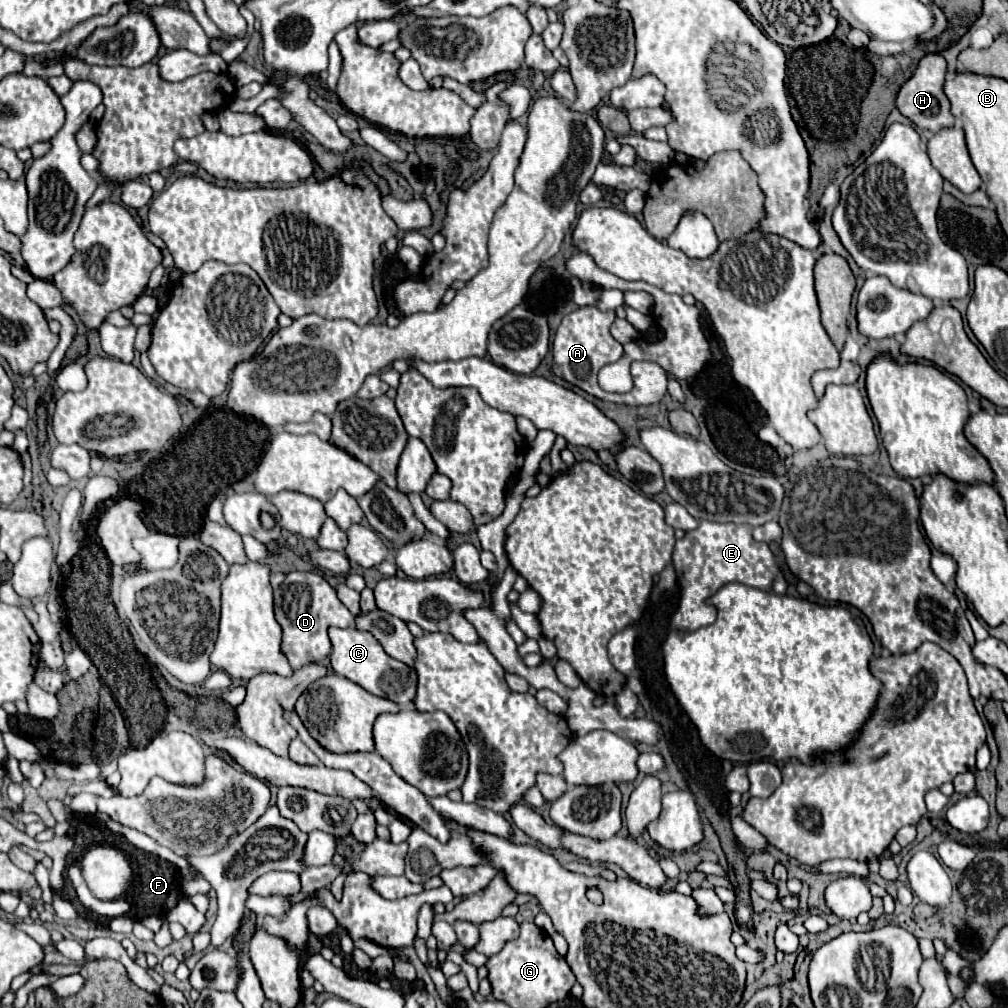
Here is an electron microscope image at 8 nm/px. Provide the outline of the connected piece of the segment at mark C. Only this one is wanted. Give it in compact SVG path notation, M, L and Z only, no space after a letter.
M353 624L347 628L329 628L329 638L333 644L333 652L331 652L331 668L335 674L349 678L351 682L363 686L367 692L381 696L381 698L389 698L397 704L403 706L411 706L415 690L417 690L417 674L411 668L395 658L391 658L381 644L375 640L375 636L371 632L363 632L357 630Z

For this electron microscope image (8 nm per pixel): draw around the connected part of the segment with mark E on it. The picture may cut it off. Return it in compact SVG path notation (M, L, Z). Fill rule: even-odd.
M701 520L695 530L685 532L685 538L677 540L673 552L673 568L679 584L679 606L669 618L669 630L695 632L699 626L707 626L717 618L715 606L707 600L727 582L741 582L769 592L779 568L775 556L765 542L757 542L751 536L749 524L719 524Z

